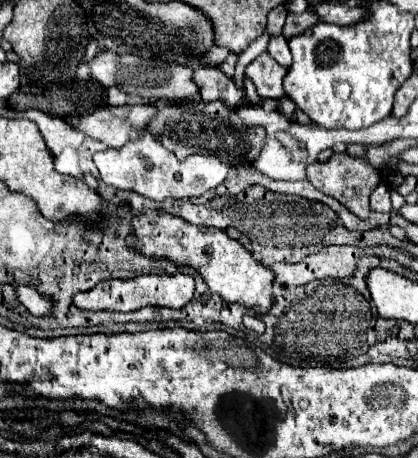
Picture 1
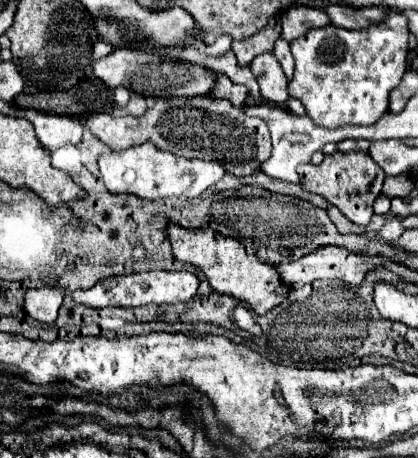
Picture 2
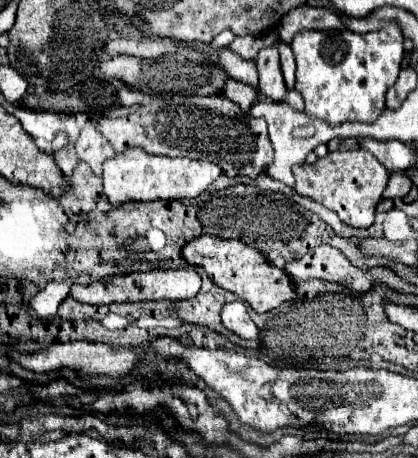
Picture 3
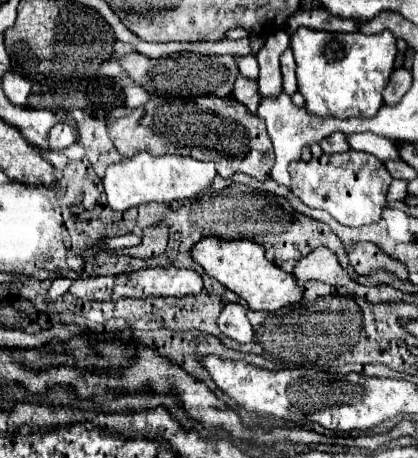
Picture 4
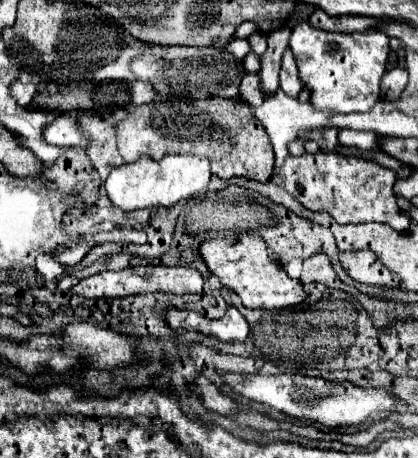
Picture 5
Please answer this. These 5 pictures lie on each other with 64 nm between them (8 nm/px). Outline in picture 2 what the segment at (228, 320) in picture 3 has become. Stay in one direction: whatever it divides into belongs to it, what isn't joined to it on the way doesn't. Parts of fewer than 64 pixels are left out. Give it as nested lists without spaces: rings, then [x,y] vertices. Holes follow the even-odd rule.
[[[236,306],[236,308],[230,312],[230,318],[234,320],[234,324],[236,324],[240,330],[244,330],[244,332],[248,332],[248,334],[252,334],[252,336],[260,336],[260,334],[262,334],[262,328],[254,322],[252,314],[250,314],[244,306]]]

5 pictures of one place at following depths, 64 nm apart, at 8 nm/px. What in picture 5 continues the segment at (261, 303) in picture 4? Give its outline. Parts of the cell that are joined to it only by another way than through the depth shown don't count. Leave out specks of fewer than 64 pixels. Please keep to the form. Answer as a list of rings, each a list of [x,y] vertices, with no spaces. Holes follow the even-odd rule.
[[[244,234],[240,240],[206,240],[200,246],[200,254],[210,272],[216,274],[224,286],[232,288],[246,308],[288,308],[304,302],[308,296],[300,280],[294,280],[284,272],[278,260],[272,258],[272,250],[256,234]]]

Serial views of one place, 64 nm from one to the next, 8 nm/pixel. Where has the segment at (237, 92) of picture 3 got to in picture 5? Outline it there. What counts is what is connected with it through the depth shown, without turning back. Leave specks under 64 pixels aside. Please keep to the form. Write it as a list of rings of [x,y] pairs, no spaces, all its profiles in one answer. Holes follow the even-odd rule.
[[[246,74],[242,78],[240,96],[250,108],[256,108],[264,102],[264,92],[260,92],[260,76],[258,74]]]

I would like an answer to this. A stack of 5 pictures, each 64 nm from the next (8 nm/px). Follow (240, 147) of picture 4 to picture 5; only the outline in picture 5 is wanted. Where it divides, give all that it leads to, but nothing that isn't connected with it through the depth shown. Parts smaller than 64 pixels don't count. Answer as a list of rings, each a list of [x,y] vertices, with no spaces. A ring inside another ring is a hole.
[[[158,94],[154,102],[136,106],[126,120],[116,124],[118,150],[126,162],[140,156],[162,160],[166,154],[194,154],[210,162],[212,174],[224,180],[242,176],[268,182],[274,174],[274,150],[252,108],[234,98],[190,100],[174,94]]]

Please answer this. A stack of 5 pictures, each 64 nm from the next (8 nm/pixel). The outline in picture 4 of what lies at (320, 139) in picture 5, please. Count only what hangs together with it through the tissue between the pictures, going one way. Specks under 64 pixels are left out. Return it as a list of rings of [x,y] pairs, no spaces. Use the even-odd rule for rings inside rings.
[[[334,132],[328,136],[328,140],[320,142],[322,152],[346,152],[348,144],[346,144],[346,136],[342,132]]]

